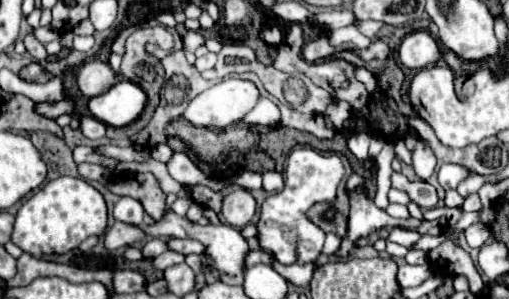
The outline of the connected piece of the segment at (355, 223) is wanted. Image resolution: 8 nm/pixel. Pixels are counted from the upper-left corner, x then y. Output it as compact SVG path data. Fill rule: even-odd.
M351 173L347 179L347 197L349 197L349 225L347 237L341 241L341 249L335 253L339 257L347 257L349 249L355 245L359 237L367 237L377 229L383 227L403 227L403 229L417 229L421 221L417 219L393 219L387 211L379 209L373 199L367 197L365 179L359 173Z

